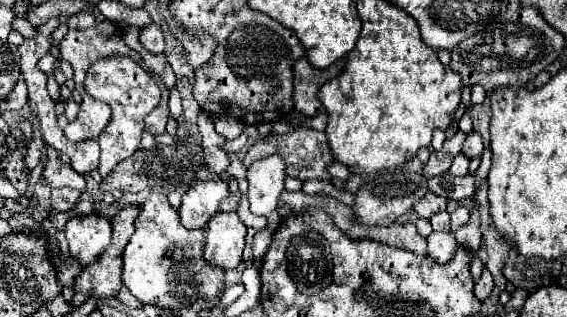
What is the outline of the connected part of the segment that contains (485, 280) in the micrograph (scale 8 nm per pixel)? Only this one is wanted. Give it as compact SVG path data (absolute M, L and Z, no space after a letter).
M482 271L482 277L478 279L474 293L476 293L476 297L478 297L480 301L484 301L484 299L490 295L492 287L494 287L494 283L492 283L492 275L490 275L490 271Z

